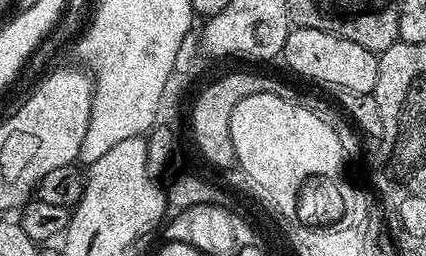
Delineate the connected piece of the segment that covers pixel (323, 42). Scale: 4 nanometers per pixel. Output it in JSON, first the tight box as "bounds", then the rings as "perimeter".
{"bounds":[283,28,379,94],"perimeter":[[[319,28],[290,29],[283,59],[301,78],[310,78],[313,82],[322,82],[325,86],[333,86],[337,90],[350,90],[360,94],[372,94],[375,80],[379,80],[378,55],[372,54],[363,44],[355,44],[355,40],[347,40],[343,36],[335,36],[331,32],[323,32]]]}

